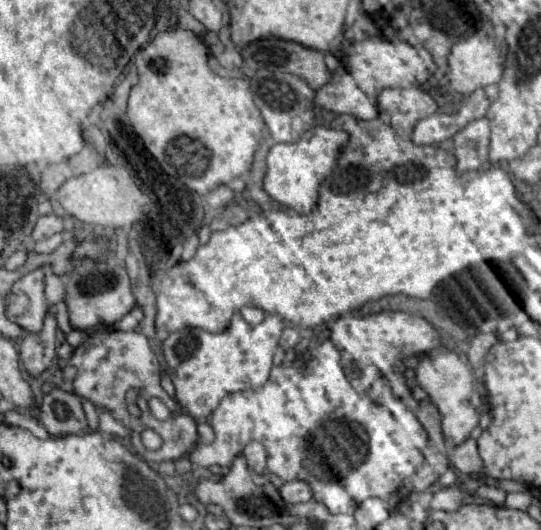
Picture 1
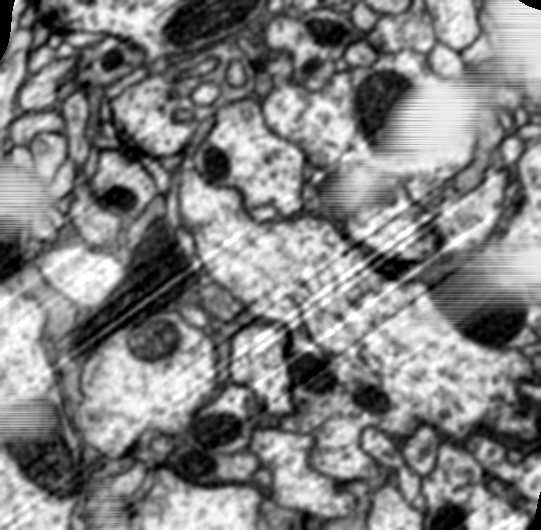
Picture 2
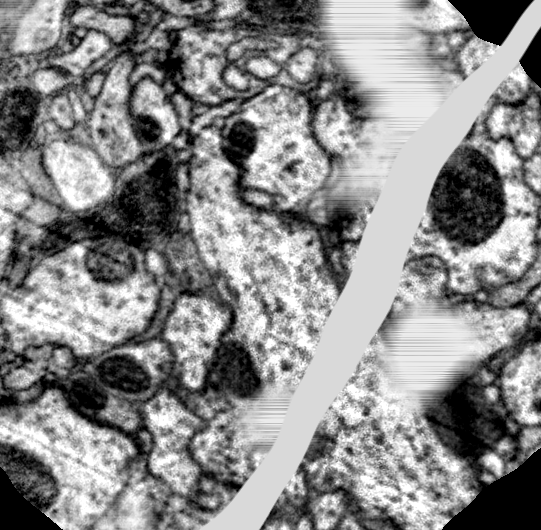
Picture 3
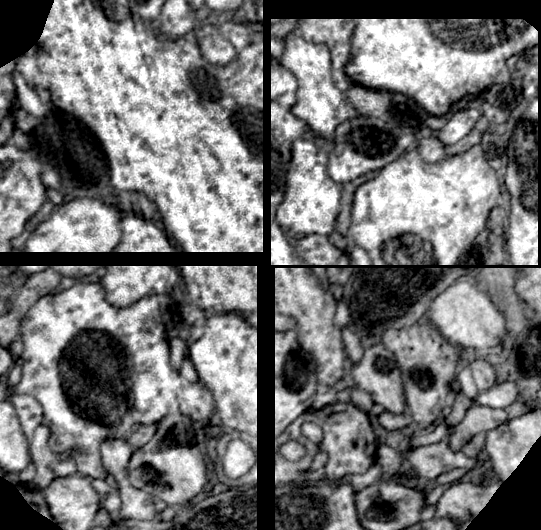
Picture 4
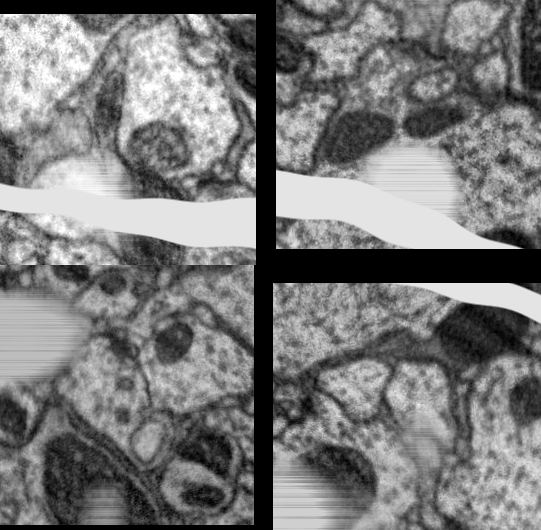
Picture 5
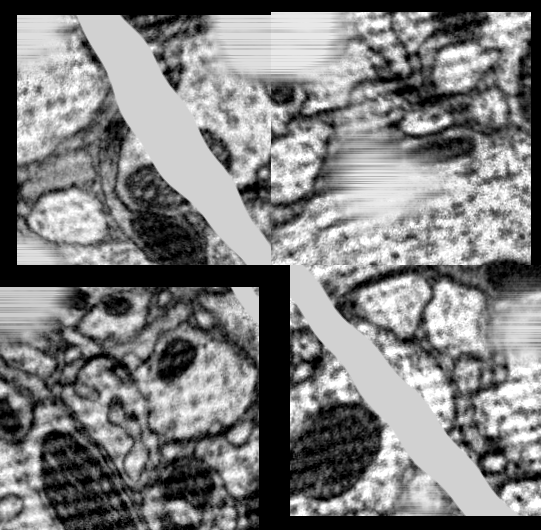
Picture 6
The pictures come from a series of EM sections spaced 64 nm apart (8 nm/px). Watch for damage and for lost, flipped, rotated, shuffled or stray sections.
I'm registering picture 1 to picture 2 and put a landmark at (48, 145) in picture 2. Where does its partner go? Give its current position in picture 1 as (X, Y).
(22, 307)

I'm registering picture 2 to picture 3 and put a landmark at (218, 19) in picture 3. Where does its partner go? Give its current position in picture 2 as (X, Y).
(141, 72)

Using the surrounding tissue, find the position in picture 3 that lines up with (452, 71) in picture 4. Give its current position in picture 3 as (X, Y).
(30, 429)

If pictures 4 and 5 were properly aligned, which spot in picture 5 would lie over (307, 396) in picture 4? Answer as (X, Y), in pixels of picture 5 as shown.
(148, 356)

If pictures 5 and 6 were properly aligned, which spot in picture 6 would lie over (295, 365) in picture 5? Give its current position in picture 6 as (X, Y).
(334, 291)

